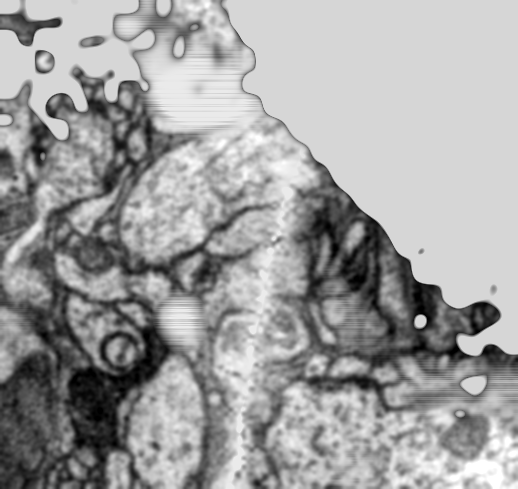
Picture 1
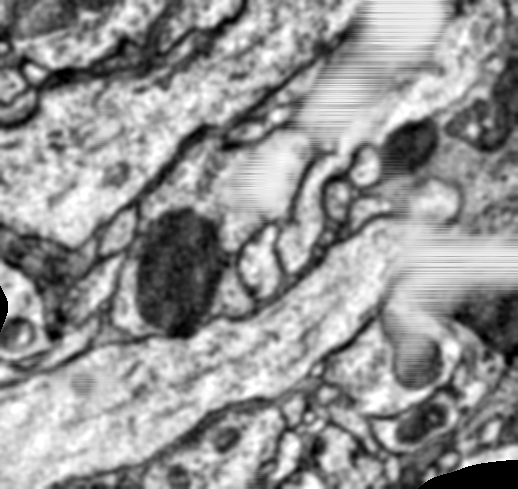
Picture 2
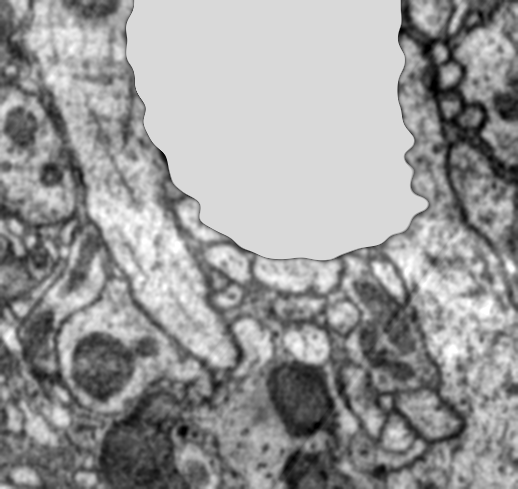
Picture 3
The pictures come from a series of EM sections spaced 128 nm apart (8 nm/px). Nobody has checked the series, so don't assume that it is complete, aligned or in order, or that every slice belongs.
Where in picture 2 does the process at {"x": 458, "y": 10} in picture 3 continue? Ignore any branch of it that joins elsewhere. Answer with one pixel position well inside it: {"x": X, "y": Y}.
{"x": 37, "y": 74}

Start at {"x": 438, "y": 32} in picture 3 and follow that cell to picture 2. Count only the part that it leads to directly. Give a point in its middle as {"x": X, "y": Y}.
{"x": 9, "y": 81}

